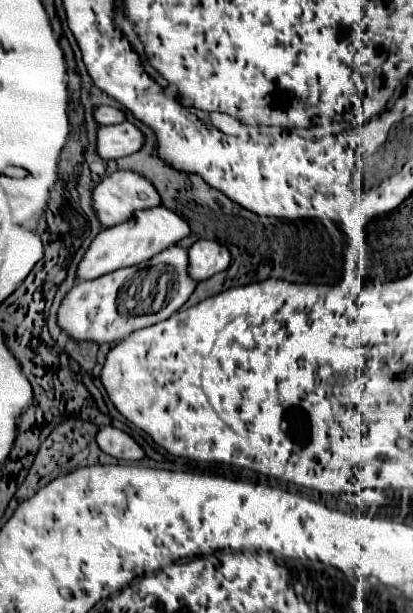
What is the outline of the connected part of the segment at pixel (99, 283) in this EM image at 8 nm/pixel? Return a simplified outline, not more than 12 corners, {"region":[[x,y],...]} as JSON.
{"region":[[180,246],[78,282],[58,308],[76,342],[120,342],[194,292]]}

